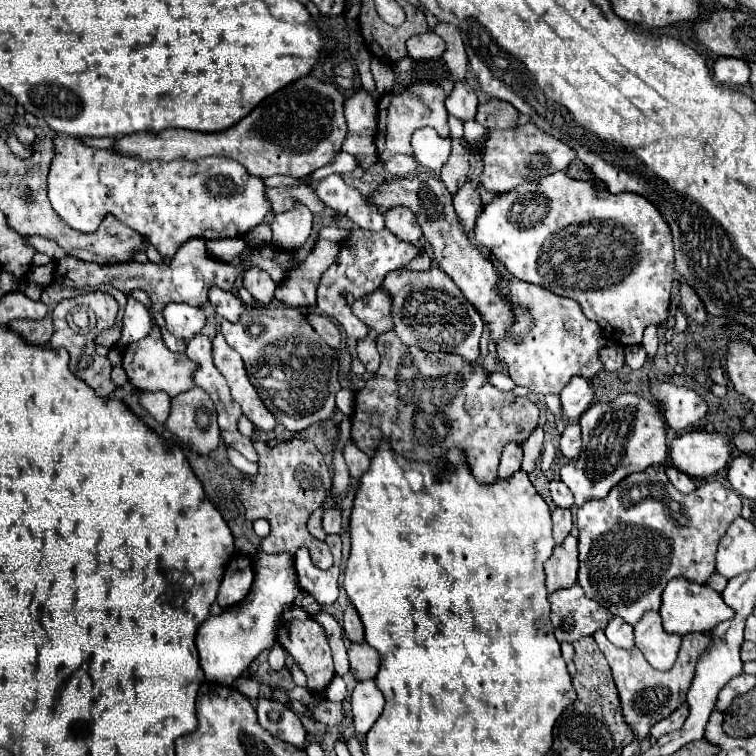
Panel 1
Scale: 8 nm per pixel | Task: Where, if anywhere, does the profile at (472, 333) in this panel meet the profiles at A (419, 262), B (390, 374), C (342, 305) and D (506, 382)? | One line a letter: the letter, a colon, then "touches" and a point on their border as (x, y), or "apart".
A: touches (418, 270)
B: touches (429, 352)
C: touches (389, 272)
D: apart

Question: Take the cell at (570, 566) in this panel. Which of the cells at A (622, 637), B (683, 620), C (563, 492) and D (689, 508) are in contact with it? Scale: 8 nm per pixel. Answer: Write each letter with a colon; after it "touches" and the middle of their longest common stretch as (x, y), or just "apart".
A: apart
B: apart
C: apart
D: touches (577, 560)

